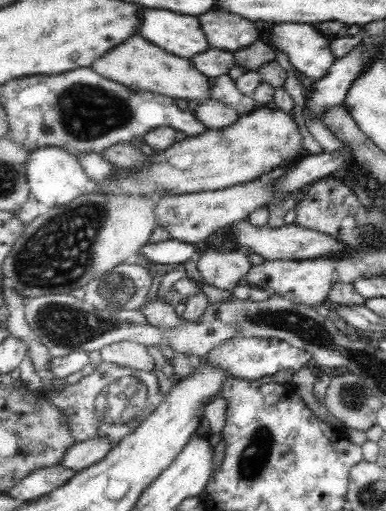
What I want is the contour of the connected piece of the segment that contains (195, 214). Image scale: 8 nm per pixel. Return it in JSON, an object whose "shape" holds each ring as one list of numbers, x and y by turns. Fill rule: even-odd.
{"shape":[[280,167,274,168,269,174,263,174,259,178,245,184,238,184,207,192,194,192,194,194,181,194,181,196,160,197,155,200,155,224,161,226,169,232,169,239,182,240,197,244,211,234,229,227,233,223,238,223,256,209,274,201,276,194,271,189,271,182,285,174,286,170]]}

